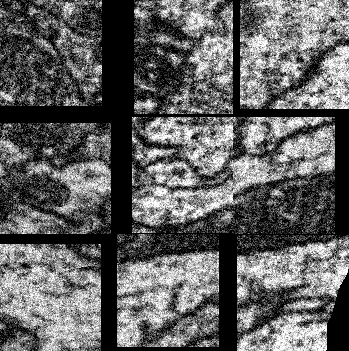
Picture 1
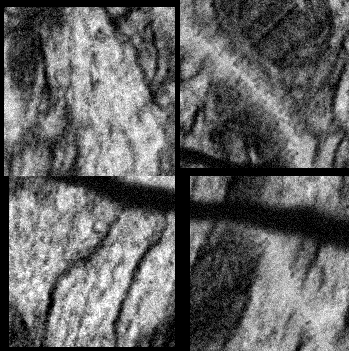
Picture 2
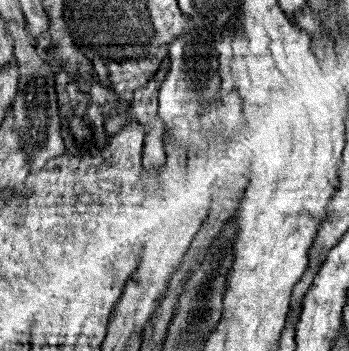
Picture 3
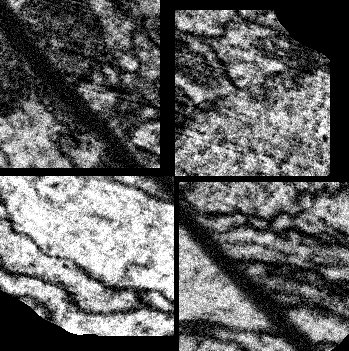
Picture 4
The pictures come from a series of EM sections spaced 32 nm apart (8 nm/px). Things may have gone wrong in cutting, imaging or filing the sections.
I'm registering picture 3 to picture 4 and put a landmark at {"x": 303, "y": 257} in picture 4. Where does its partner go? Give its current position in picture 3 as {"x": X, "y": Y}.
{"x": 139, "y": 307}

